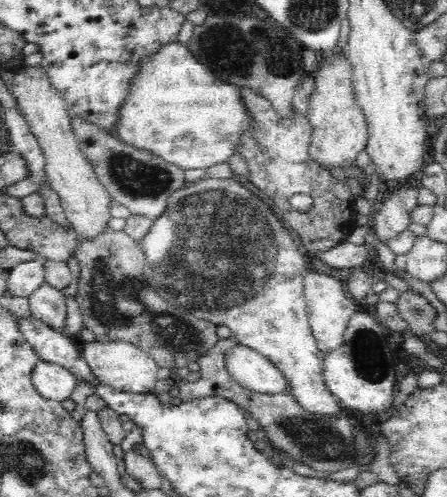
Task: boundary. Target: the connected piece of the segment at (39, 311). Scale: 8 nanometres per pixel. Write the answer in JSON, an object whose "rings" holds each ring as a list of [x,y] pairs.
{"rings":[[[47,282],[41,283],[28,297],[28,304],[34,317],[67,336],[63,328],[67,319],[67,302],[61,290],[51,287]]]}

